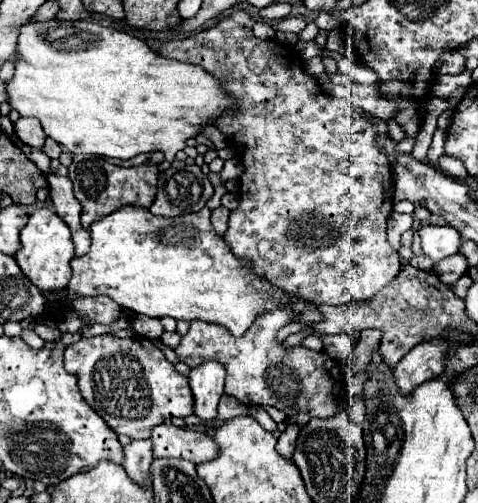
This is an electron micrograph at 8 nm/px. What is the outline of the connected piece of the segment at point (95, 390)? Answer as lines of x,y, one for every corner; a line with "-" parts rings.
93,336
79,340
65,350
65,370
79,380
79,390
85,402
117,432
129,438
149,438
151,428
163,424
167,418
185,418
193,414
193,394
187,382
187,376
179,374
175,366
165,358
165,354
145,338
113,338

